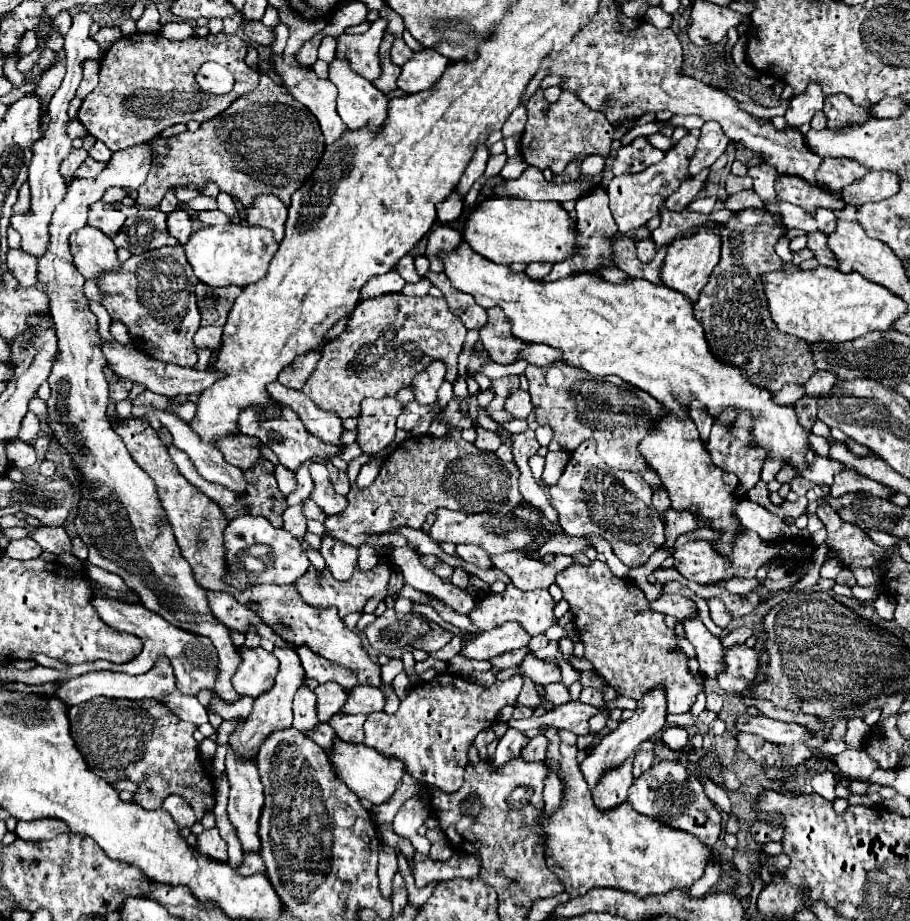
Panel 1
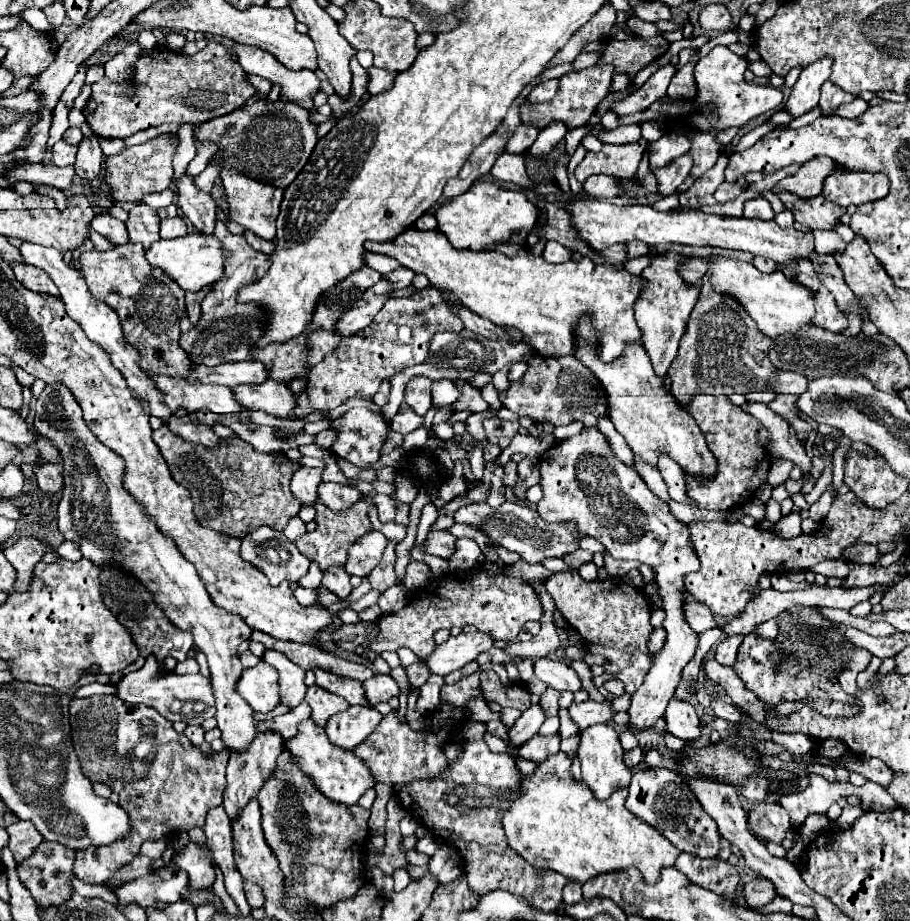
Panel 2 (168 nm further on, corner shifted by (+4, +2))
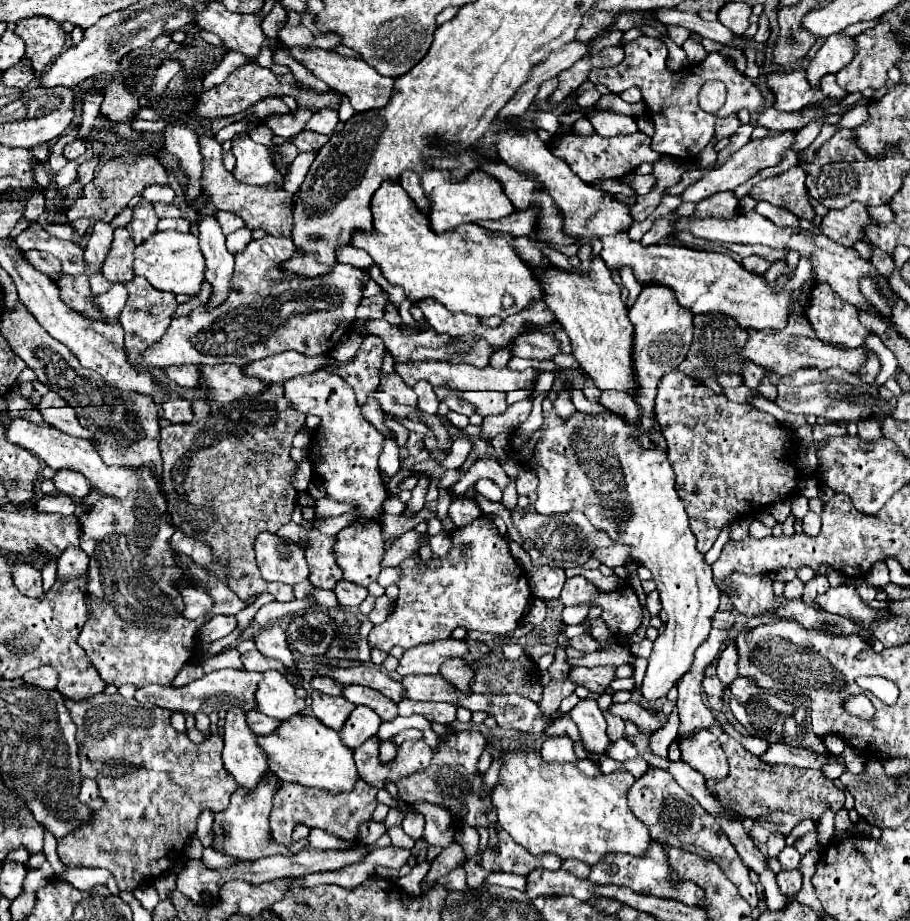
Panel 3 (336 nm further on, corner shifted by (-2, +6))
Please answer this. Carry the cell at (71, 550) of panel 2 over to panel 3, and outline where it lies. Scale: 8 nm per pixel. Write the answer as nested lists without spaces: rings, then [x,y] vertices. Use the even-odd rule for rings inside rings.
[[[69,547],[63,557],[57,559],[57,579],[59,581],[73,581],[75,577],[81,577],[87,573],[89,557],[83,549]]]

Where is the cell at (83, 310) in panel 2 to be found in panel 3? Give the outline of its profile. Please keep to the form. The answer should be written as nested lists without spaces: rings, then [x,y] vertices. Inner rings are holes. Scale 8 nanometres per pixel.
[[[113,285],[107,293],[103,295],[95,295],[95,303],[101,307],[101,311],[105,313],[107,317],[107,323],[117,323],[117,317],[119,313],[123,311],[125,307],[125,301],[127,301],[127,289],[123,285]]]

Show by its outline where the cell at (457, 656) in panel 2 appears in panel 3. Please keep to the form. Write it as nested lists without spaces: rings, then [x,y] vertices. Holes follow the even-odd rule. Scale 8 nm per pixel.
[[[447,637],[443,641],[431,641],[417,647],[411,647],[403,653],[399,659],[397,673],[401,677],[407,675],[437,675],[439,667],[445,659],[451,657],[463,657],[467,651],[465,641],[457,641],[453,637]]]

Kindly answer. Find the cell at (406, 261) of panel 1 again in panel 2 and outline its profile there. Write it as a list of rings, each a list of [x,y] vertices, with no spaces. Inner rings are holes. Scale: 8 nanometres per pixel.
[[[371,253],[371,255],[369,255],[369,259],[367,259],[367,267],[373,267],[373,269],[375,269],[375,271],[379,271],[381,275],[387,275],[387,273],[397,271],[401,265],[399,265],[393,257],[379,255],[379,253]]]

